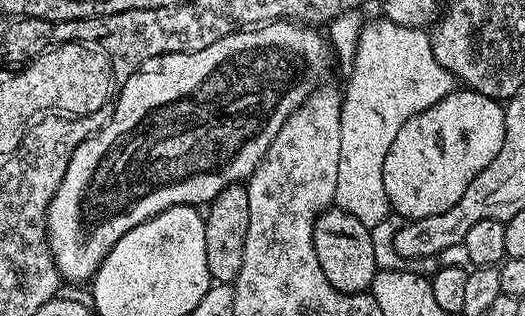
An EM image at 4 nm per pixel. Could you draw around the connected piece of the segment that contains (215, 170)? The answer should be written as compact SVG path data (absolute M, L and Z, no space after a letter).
M281 20L257 25L251 29L239 30L202 51L160 55L157 58L146 60L140 70L134 72L130 80L126 81L125 86L119 89L116 97L116 111L103 123L105 126L97 134L89 133L84 141L79 142L76 146L76 151L72 153L72 159L66 168L66 176L62 184L58 184L58 192L48 205L48 243L61 279L65 283L87 283L98 272L98 268L104 262L105 256L114 248L114 244L122 240L122 236L126 236L130 228L175 206L203 207L212 202L214 196L218 196L218 192L251 178L258 164L266 156L270 144L274 144L274 136L278 136L282 124L286 124L289 116L325 81L324 73L328 70L328 61L331 58L333 60L334 51L329 45L329 39L319 29L311 25L297 24L292 20Z

